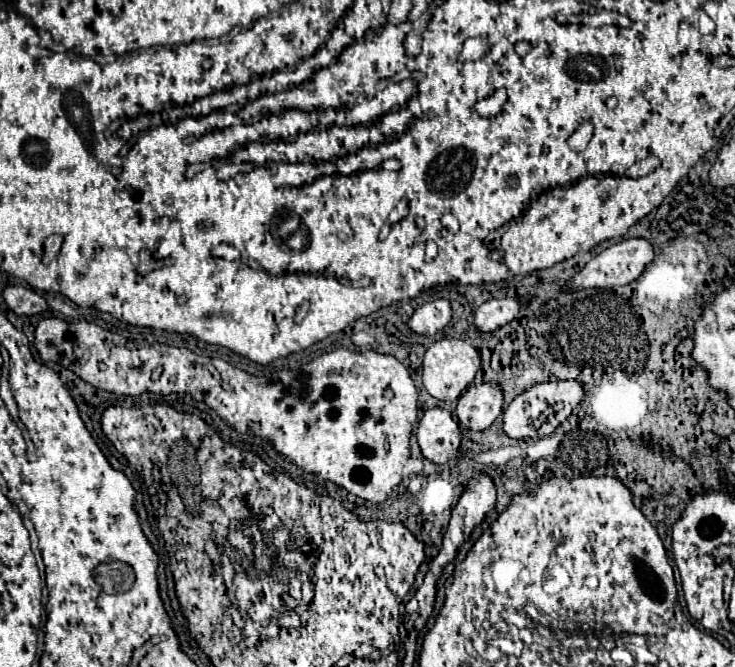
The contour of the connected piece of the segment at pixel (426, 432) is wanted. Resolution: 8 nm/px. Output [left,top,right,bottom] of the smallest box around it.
[417,407,463,465]

